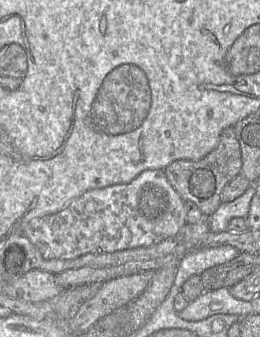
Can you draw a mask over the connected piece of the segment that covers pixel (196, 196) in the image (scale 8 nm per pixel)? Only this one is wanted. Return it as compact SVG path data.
M233 127L225 128L215 149L200 160L176 160L165 169L165 175L184 201L194 202L204 216L210 216L221 204L223 188L240 172L241 148Z

